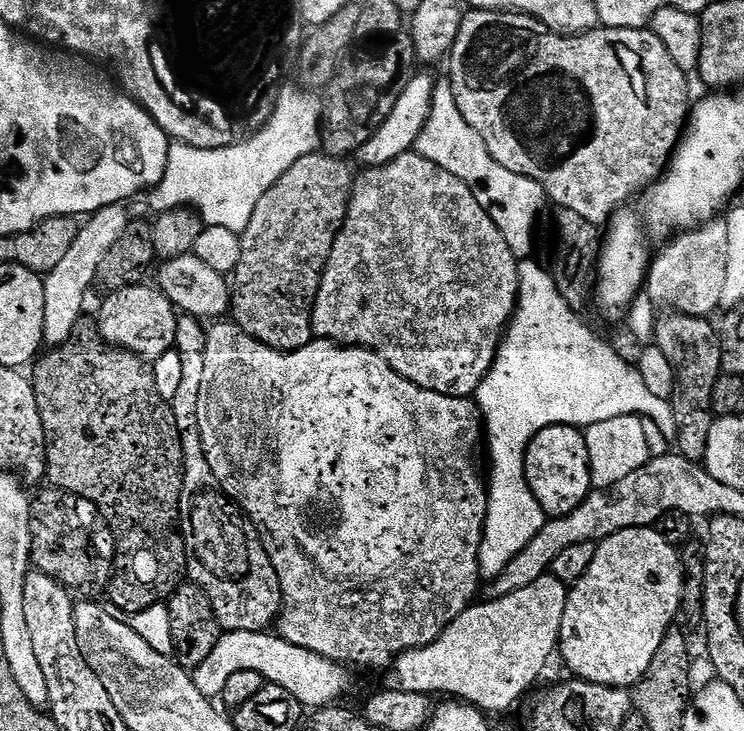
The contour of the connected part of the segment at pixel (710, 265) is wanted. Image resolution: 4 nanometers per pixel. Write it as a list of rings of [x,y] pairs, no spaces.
[[[717,218],[691,230],[681,231],[665,244],[668,245],[657,256],[655,253],[651,261],[646,281],[646,295],[657,309],[681,312],[687,316],[711,317],[711,312],[716,307],[721,307],[722,290],[726,286],[727,223]]]

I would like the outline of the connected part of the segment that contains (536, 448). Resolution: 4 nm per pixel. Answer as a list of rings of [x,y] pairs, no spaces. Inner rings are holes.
[[[555,424],[538,433],[524,455],[524,476],[545,517],[555,518],[573,512],[593,491],[583,431],[570,424]]]

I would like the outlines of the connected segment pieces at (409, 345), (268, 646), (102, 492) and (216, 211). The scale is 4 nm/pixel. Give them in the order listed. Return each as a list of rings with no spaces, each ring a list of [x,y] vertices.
[[[414,150],[402,154],[402,158],[394,158],[394,162],[386,166],[364,168],[361,173],[361,176],[359,173],[355,177],[348,213],[340,227],[340,233],[334,238],[328,265],[324,267],[324,277],[312,307],[312,335],[321,340],[333,340],[335,344],[368,348],[386,358],[386,362],[390,362],[390,366],[395,372],[402,374],[402,378],[426,390],[434,390],[447,396],[471,397],[492,368],[496,351],[500,349],[500,342],[508,330],[508,322],[516,313],[516,299],[520,297],[516,255],[510,250],[510,246],[506,246],[506,238],[502,238],[490,214],[486,214],[482,206],[478,206],[478,198],[474,198],[472,191],[458,178],[454,178],[450,170],[442,170],[442,166],[422,158]]]
[[[271,631],[224,632],[210,658],[206,658],[206,662],[191,673],[191,677],[204,696],[216,698],[226,686],[226,678],[242,670],[254,670],[254,674],[262,674],[267,683],[282,686],[282,690],[294,694],[300,705],[308,710],[337,703],[341,699],[339,696],[348,688],[349,669],[345,665],[336,664],[310,650],[302,650],[302,646],[294,646]]]
[[[80,322],[68,340],[56,347],[49,347],[46,353],[48,357],[45,360],[40,358],[35,361],[36,376],[31,377],[31,382],[38,398],[38,410],[42,414],[42,430],[46,438],[47,483],[51,487],[61,488],[64,492],[99,504],[143,504],[146,494],[165,494],[168,504],[180,504],[180,501],[176,499],[176,488],[182,488],[184,485],[184,451],[172,405],[162,398],[158,392],[158,386],[155,385],[153,365],[143,356],[136,356],[124,348],[114,348],[110,344],[105,344],[100,338],[100,329],[95,323]]]
[[[300,86],[288,87],[281,87],[274,100],[272,116],[259,132],[255,132],[247,140],[231,144],[229,148],[214,150],[195,148],[179,142],[169,143],[166,172],[148,194],[153,213],[190,208],[209,228],[223,226],[226,230],[243,234],[246,226],[250,226],[250,218],[254,215],[254,206],[258,206],[258,198],[262,198],[262,194],[266,194],[266,190],[270,190],[270,186],[274,186],[274,182],[278,182],[278,178],[282,178],[282,174],[286,174],[286,170],[290,170],[290,166],[294,166],[298,158],[313,155],[322,144],[322,112],[317,101],[316,104],[312,101],[313,93]]]

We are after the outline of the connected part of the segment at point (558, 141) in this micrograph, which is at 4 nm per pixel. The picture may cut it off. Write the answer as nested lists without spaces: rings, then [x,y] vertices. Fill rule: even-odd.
[[[474,8],[465,11],[462,26],[458,30],[458,38],[454,42],[450,55],[447,57],[448,72],[446,79],[452,83],[454,102],[458,102],[458,110],[462,110],[462,118],[474,126],[478,138],[486,142],[486,150],[498,162],[498,166],[506,166],[506,170],[514,170],[514,174],[522,174],[544,188],[545,197],[557,208],[574,210],[586,222],[604,226],[612,217],[629,202],[648,191],[661,176],[681,135],[687,125],[690,115],[690,100],[688,104],[689,73],[678,70],[678,65],[672,61],[666,46],[648,28],[606,28],[597,26],[579,36],[564,36],[560,32],[551,32],[542,22],[538,22],[525,12],[491,12],[485,8]],[[568,139],[580,140],[568,152]]]

